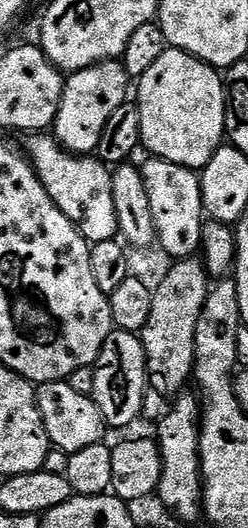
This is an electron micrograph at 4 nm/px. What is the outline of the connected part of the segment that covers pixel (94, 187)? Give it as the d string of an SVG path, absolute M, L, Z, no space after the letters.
M45 132L25 138L25 156L29 157L40 183L52 195L52 203L68 215L87 241L112 241L119 236L116 203L112 203L112 173L97 156L70 153Z

